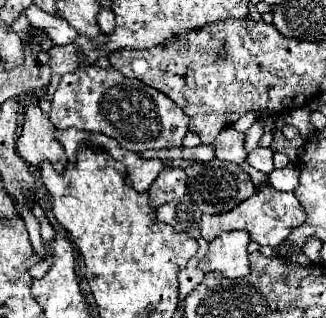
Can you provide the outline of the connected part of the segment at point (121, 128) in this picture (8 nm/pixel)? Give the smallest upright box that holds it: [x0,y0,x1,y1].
[50,65,188,153]

